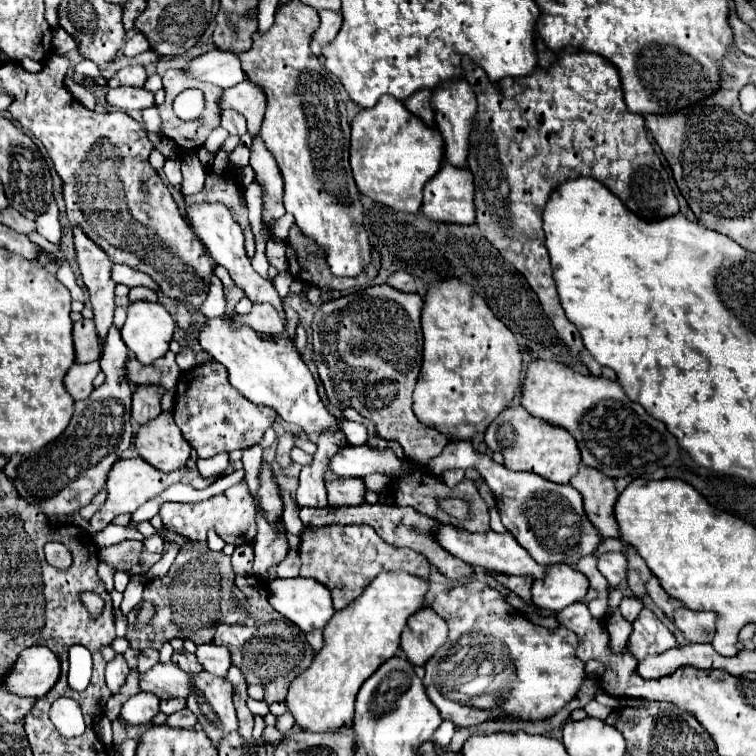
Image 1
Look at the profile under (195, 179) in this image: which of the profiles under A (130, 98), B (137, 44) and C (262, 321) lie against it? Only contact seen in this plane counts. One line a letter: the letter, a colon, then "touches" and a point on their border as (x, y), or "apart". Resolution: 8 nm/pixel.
A: apart
B: apart
C: apart

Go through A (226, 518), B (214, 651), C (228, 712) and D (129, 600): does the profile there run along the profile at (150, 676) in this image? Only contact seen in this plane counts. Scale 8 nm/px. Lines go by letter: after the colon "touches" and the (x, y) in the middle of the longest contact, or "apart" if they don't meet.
A: apart
B: apart
C: touches (192, 686)
D: apart

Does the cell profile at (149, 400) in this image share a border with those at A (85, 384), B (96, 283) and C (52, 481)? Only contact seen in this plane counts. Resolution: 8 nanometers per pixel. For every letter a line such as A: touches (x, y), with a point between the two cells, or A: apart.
A: apart
B: apart
C: touches (130, 409)

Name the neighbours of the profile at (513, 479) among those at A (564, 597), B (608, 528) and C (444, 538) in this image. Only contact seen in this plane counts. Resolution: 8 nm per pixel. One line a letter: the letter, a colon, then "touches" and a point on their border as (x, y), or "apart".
A: touches (560, 563)
B: touches (584, 510)
C: touches (524, 548)

